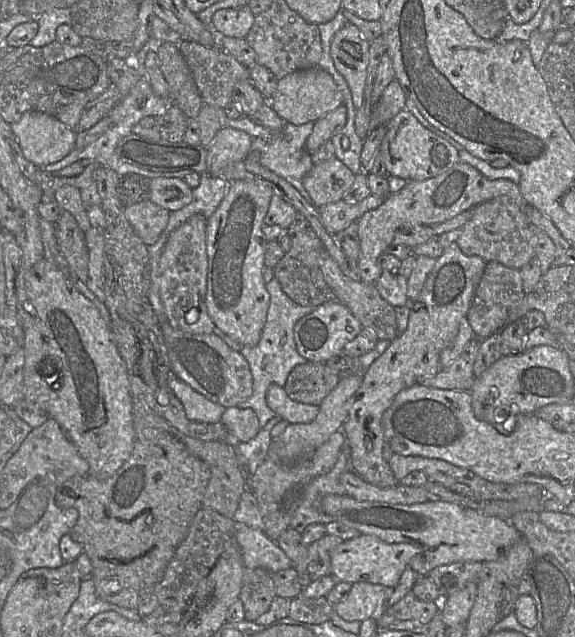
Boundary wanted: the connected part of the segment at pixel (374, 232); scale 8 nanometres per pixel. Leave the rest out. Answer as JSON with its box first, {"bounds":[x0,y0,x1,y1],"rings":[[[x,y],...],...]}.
{"bounds":[356,161,528,284],"rings":[[[458,161],[449,170],[436,177],[422,181],[408,181],[401,190],[388,195],[381,205],[364,213],[356,222],[360,243],[357,264],[361,281],[375,284],[379,279],[383,269],[378,263],[378,258],[393,243],[394,235],[400,228],[434,225],[501,195],[510,196],[522,210],[528,204],[521,194],[519,184],[509,179],[490,180],[475,167],[462,161]]]}

